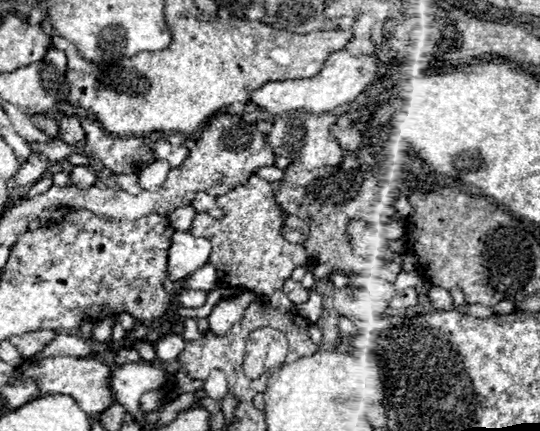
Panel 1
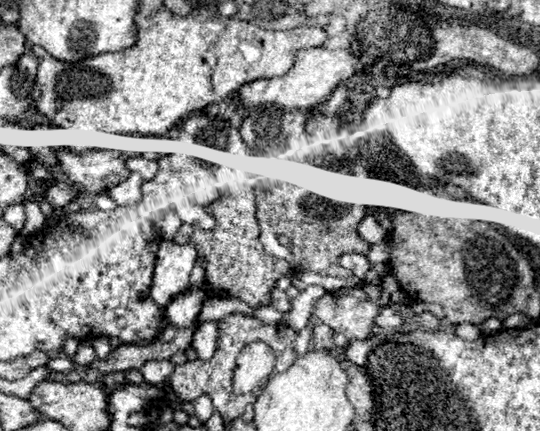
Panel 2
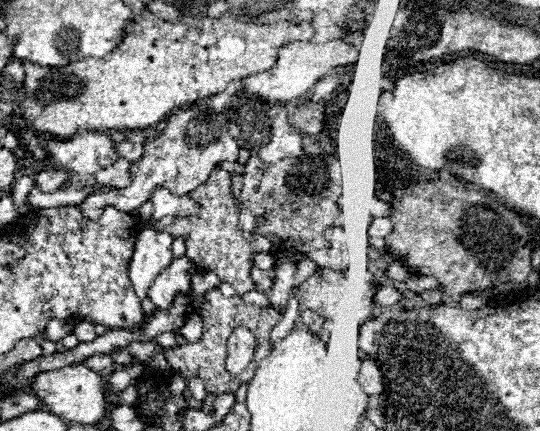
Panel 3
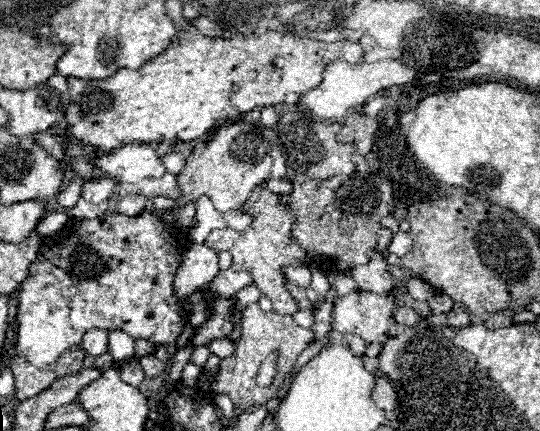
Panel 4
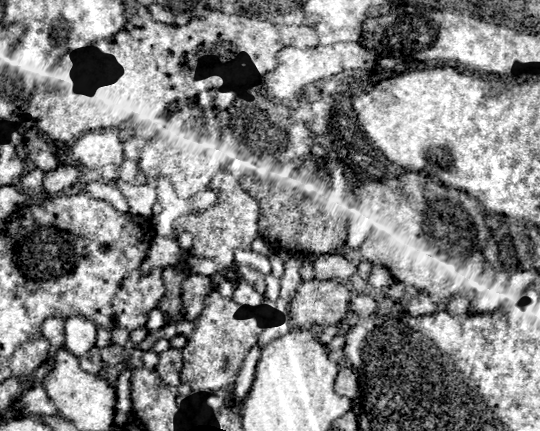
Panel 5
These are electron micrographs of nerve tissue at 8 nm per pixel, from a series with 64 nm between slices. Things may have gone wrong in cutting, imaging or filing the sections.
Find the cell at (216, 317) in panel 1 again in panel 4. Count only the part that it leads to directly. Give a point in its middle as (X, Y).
(223, 348)

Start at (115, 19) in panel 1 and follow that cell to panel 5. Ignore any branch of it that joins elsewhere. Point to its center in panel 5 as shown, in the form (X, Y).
(61, 14)

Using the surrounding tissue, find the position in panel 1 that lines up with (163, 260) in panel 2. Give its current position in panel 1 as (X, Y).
(178, 246)

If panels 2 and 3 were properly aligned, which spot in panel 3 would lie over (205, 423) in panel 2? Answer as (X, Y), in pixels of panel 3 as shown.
(202, 402)

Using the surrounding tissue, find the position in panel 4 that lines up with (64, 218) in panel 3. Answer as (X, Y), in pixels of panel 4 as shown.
(108, 232)

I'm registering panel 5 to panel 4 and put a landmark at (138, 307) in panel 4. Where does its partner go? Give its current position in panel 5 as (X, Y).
(99, 297)

